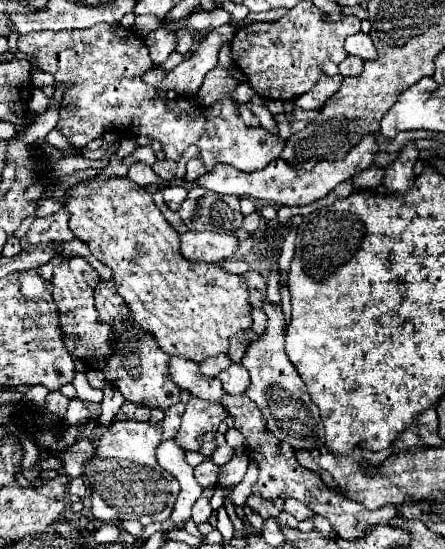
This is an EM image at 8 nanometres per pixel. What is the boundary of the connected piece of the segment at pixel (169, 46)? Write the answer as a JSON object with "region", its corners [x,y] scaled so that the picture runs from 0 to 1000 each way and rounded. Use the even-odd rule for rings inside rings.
{"region":[[[357,49],[353,56],[344,56],[326,67],[326,82],[339,93],[339,107],[348,115],[366,115],[393,89],[393,64],[389,64],[389,56]]]}

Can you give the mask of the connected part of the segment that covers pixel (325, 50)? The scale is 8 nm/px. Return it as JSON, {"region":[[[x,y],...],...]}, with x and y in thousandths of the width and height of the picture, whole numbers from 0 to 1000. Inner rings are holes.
{"region":[[[681,2],[627,38],[537,49],[519,75],[519,100],[528,122],[542,126],[555,151],[582,177],[654,184],[703,162],[703,155],[730,137],[721,129],[721,115],[766,115],[780,104],[771,75],[789,60],[807,60],[807,53],[811,38],[802,31],[780,27],[753,42],[730,38],[726,24],[699,2]]]}

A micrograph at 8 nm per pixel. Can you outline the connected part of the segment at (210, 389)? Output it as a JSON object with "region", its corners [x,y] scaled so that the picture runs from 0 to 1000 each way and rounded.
{"region":[[[384,650],[380,676],[384,676],[384,690],[407,709],[420,709],[438,723],[452,723],[452,727],[474,730],[474,734],[497,734],[501,723],[510,719],[501,712],[501,705],[497,705],[497,698],[492,698],[488,687],[456,683],[452,672],[447,672],[447,665],[438,665],[425,654]]]}

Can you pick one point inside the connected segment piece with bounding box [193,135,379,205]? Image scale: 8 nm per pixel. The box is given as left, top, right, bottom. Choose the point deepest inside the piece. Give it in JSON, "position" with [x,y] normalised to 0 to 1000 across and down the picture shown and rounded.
{"position":[634,333]}

